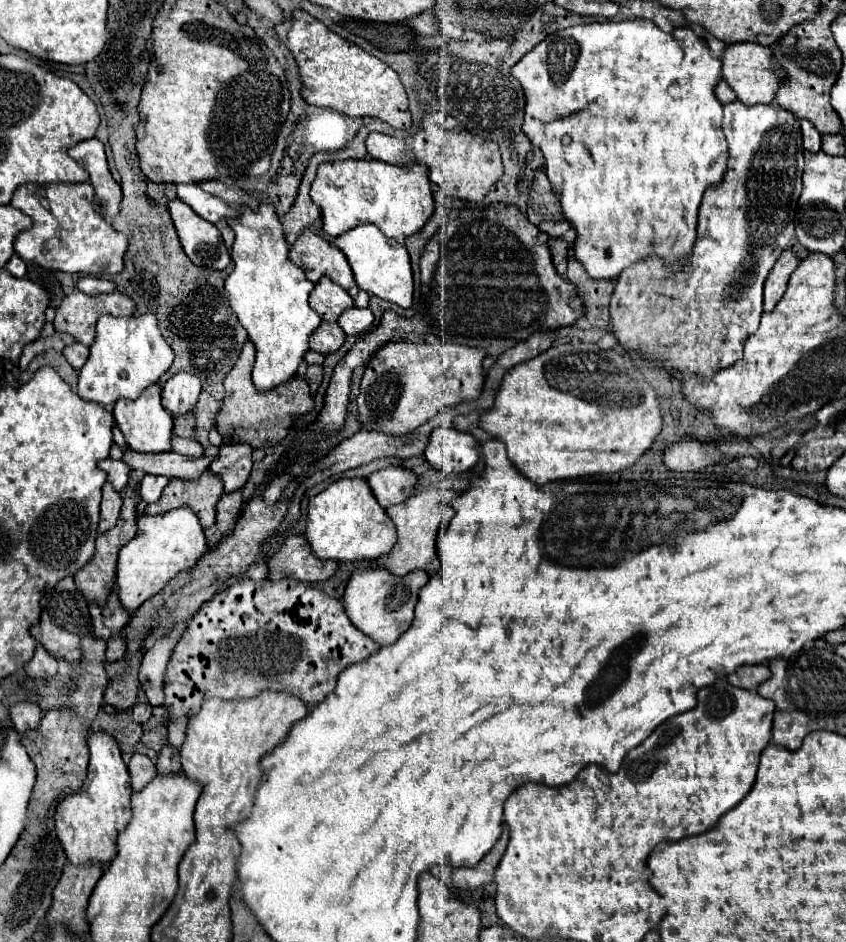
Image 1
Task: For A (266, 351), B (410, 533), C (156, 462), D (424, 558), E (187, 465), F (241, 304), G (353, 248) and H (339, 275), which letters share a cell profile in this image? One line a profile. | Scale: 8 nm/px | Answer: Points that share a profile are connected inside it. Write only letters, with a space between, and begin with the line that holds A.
A F
B D
C E
G
H

